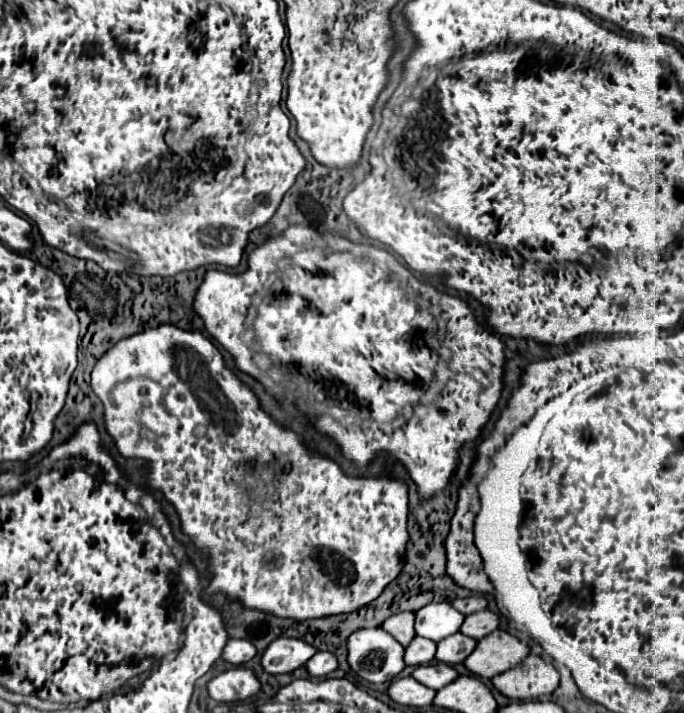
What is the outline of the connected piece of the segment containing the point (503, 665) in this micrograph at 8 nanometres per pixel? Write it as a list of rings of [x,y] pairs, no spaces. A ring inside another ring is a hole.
[[[494,630],[478,640],[474,652],[464,660],[464,666],[478,678],[494,678],[530,654],[530,648],[504,630]]]

